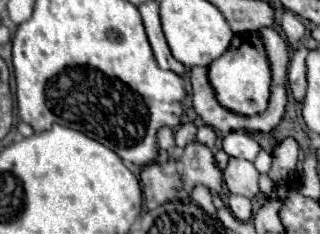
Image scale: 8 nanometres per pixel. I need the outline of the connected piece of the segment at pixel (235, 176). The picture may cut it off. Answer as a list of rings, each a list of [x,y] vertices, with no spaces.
[[[230,158],[228,166],[224,168],[224,182],[230,190],[230,194],[242,194],[246,198],[258,196],[258,170],[254,168],[252,162],[240,160],[240,158]]]

